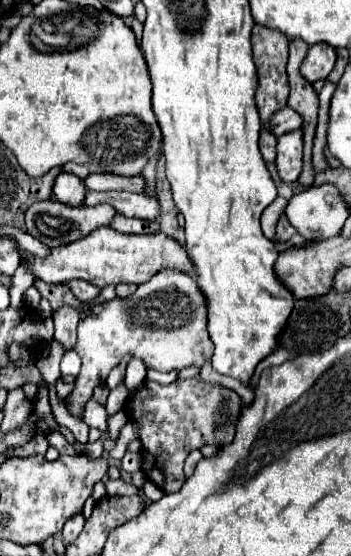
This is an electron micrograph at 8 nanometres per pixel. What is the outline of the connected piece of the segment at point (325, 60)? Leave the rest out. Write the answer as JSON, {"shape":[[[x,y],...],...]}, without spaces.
{"shape":[[[319,44],[319,46],[311,46],[303,64],[301,64],[301,76],[307,82],[317,82],[317,80],[327,80],[329,72],[335,66],[335,48],[327,46],[327,44]]]}

